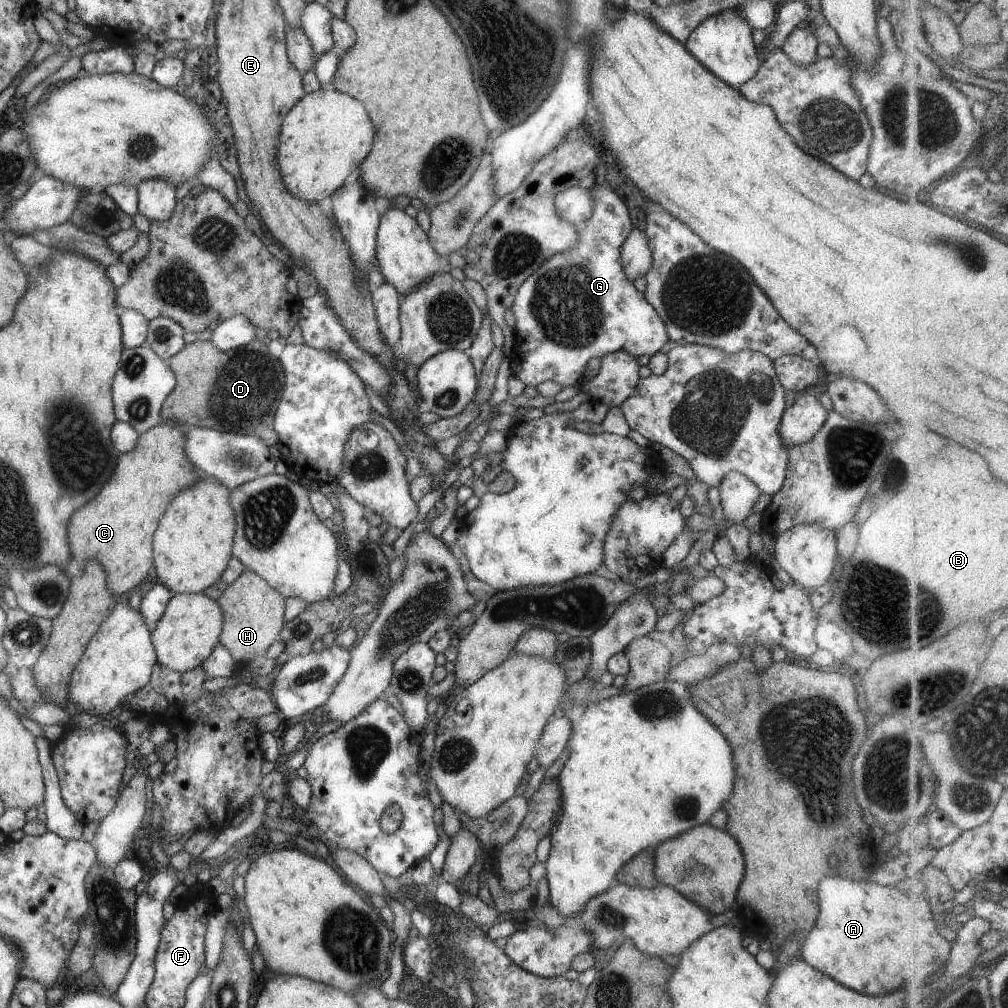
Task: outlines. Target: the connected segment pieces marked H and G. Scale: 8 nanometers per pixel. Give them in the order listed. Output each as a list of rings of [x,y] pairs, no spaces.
[[[245,569],[240,577],[225,587],[216,600],[222,610],[223,624],[218,643],[231,655],[231,658],[243,666],[255,657],[265,656],[265,650],[277,640],[283,624],[283,601],[275,589],[272,589],[257,573]]]
[[[593,183],[588,190],[592,198],[591,214],[579,224],[576,243],[568,249],[553,253],[539,268],[518,286],[510,309],[515,316],[514,340],[509,360],[512,375],[524,386],[546,380],[562,387],[574,386],[583,380],[581,373],[587,360],[604,354],[623,351],[633,358],[647,354],[653,356],[668,340],[667,326],[655,309],[644,299],[626,277],[620,262],[620,246],[632,229],[627,208],[606,183]]]

